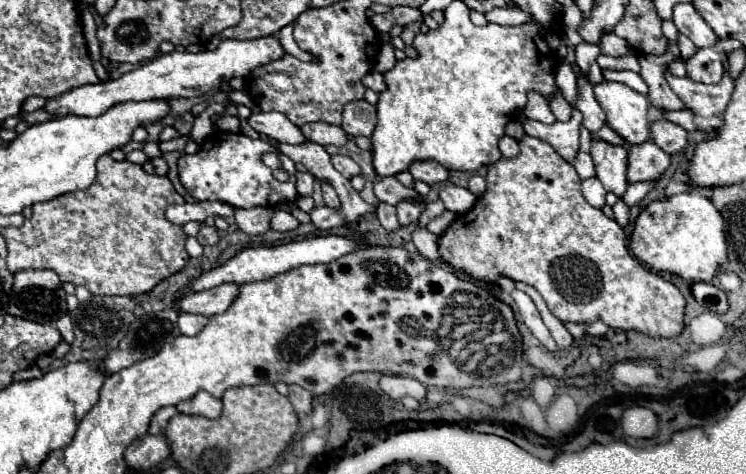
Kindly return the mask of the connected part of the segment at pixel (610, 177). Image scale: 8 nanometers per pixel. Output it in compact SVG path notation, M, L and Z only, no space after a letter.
M604 140L592 142L592 160L596 164L596 178L608 192L624 194L628 188L626 180L626 162L628 150L624 146L604 144Z

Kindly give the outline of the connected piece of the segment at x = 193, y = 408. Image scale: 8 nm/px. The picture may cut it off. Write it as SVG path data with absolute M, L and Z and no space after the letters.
M200 390L194 398L180 402L176 408L184 414L196 414L206 418L218 418L222 414L222 402L204 390Z

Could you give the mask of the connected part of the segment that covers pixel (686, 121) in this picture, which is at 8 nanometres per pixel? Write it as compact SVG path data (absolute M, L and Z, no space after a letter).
M674 110L674 112L662 112L662 118L674 122L674 124L680 124L684 130L692 132L692 130L700 130L700 132L714 132L716 128L700 128L694 124L694 112L692 110Z

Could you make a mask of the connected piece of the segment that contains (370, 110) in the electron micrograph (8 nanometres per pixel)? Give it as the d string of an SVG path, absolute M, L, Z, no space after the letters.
M356 100L344 106L342 128L348 136L370 136L376 126L376 108L366 100Z

